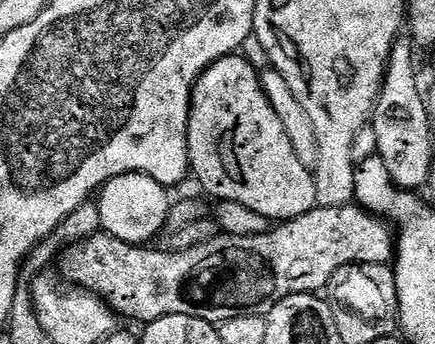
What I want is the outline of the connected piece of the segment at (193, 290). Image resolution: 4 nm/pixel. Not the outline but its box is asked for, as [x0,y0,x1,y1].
[59,204,395,324]

